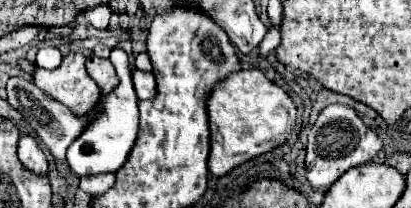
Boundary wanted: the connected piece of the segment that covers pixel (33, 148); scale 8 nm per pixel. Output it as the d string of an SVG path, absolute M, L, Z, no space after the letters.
M21 136L19 138L19 160L25 168L29 168L35 174L37 174L37 168L41 170L47 166L47 158L33 136Z

